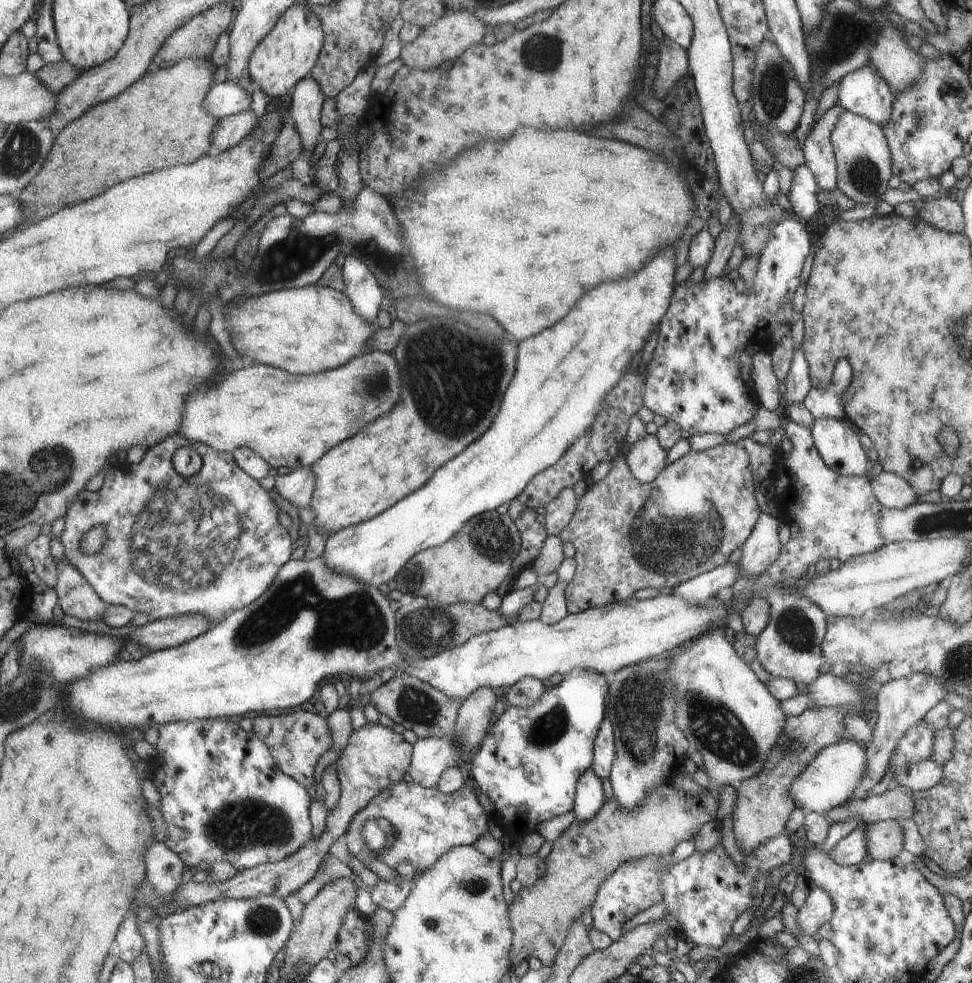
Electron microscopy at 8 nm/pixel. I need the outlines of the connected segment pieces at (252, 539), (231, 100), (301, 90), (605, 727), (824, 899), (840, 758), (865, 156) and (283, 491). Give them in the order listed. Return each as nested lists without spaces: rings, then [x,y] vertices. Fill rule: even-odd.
[[[174,434],[166,440],[158,443],[156,446],[149,448],[143,455],[143,458],[137,464],[129,464],[121,466],[117,463],[108,471],[104,486],[96,492],[86,490],[82,492],[82,496],[78,496],[78,500],[74,502],[74,506],[68,512],[67,529],[62,538],[62,542],[66,550],[66,559],[73,565],[76,565],[87,577],[88,580],[97,588],[100,596],[110,605],[128,606],[132,612],[144,612],[150,616],[151,621],[159,621],[160,619],[174,618],[174,616],[184,616],[184,614],[200,614],[204,618],[208,618],[213,625],[230,615],[234,610],[238,610],[254,600],[264,595],[266,590],[273,584],[273,580],[277,578],[278,571],[289,562],[292,558],[292,548],[296,547],[295,540],[290,538],[288,530],[278,522],[278,506],[274,504],[272,496],[260,486],[260,482],[249,474],[245,469],[237,463],[236,457],[230,452],[218,452],[214,448],[210,448],[208,444],[200,444],[200,442],[190,442],[188,438]],[[182,446],[190,446],[194,448],[200,456],[202,456],[203,465],[200,472],[193,477],[182,477],[176,472],[174,464],[172,464],[172,456],[178,448]],[[98,524],[108,528],[108,540],[104,550],[100,550],[98,554],[86,554],[82,548],[82,542],[86,538],[86,534],[96,528]]]
[[[238,83],[214,84],[206,94],[204,108],[216,120],[250,109],[252,93],[240,88]]]
[[[311,76],[295,84],[292,98],[289,111],[300,136],[302,151],[312,154],[320,138],[320,132],[324,130],[320,122],[320,110],[326,100],[325,93],[322,92],[318,80]]]
[[[605,717],[597,734],[596,750],[593,751],[593,768],[598,778],[602,780],[609,778],[616,759],[616,752],[616,733],[613,731],[612,722]]]
[[[824,888],[811,889],[808,898],[802,908],[799,908],[798,924],[800,924],[801,935],[813,936],[819,932],[819,928],[829,921],[834,914],[832,896]]]
[[[842,738],[836,744],[822,748],[806,770],[789,784],[790,796],[805,813],[816,812],[824,816],[832,808],[848,802],[850,796],[854,796],[858,784],[865,779],[867,762],[866,747],[858,744],[856,740]]]
[[[844,109],[834,124],[830,140],[837,159],[838,189],[854,200],[857,206],[880,201],[888,190],[888,180],[892,178],[890,166],[893,162],[893,158],[890,158],[892,149],[888,148],[883,126]]]
[[[300,467],[293,473],[274,475],[275,488],[282,498],[285,498],[298,508],[307,508],[312,499],[316,475],[310,467]]]

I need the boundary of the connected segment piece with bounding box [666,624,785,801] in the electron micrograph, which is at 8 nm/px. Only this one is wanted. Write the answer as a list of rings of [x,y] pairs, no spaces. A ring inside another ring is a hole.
[[[724,624],[706,630],[668,655],[671,659],[666,673],[674,688],[674,720],[689,739],[691,749],[702,754],[705,774],[712,784],[710,792],[719,801],[718,790],[722,786],[740,784],[766,768],[770,752],[785,727],[784,712],[780,702],[726,640]]]

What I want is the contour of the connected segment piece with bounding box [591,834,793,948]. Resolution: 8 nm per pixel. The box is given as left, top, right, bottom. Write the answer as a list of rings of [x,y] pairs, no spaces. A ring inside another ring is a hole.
[[[782,835],[764,840],[758,848],[745,854],[742,869],[726,853],[722,840],[710,852],[696,852],[690,854],[680,862],[670,862],[667,856],[642,856],[638,860],[631,860],[617,868],[612,876],[602,883],[601,890],[597,892],[596,902],[591,906],[593,926],[600,932],[608,934],[613,941],[618,940],[624,933],[624,923],[636,916],[639,912],[664,902],[665,914],[672,914],[678,920],[678,933],[690,938],[695,945],[704,944],[710,948],[718,948],[726,942],[731,934],[732,924],[740,914],[754,904],[754,882],[762,874],[770,874],[774,868],[783,864],[790,864],[793,858],[793,845],[789,837]]]

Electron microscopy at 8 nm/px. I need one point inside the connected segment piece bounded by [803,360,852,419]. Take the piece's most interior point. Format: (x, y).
(826, 402)

